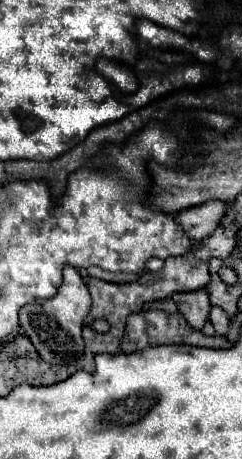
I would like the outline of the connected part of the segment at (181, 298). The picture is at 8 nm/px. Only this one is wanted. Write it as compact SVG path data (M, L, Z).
M193 290L193 292L179 292L171 296L179 308L179 312L185 316L191 328L201 330L209 316L209 296L205 290Z

